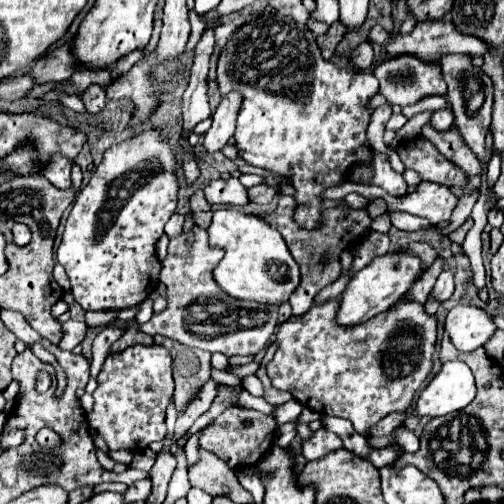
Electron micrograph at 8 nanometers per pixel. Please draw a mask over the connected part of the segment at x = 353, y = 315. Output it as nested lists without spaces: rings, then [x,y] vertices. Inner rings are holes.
[[[388,252],[382,256],[376,256],[366,268],[354,274],[352,282],[342,294],[340,300],[340,312],[338,312],[338,324],[360,324],[378,312],[384,312],[390,308],[406,290],[414,286],[422,272],[422,260],[408,252]]]

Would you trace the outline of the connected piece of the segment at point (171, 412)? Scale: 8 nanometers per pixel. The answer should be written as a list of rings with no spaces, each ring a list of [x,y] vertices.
[[[172,397],[172,400],[170,401],[170,404],[166,410],[166,427],[168,429],[167,436],[169,438],[172,438],[174,436],[174,427],[175,427],[177,418],[178,418],[178,415],[174,406],[174,398]]]

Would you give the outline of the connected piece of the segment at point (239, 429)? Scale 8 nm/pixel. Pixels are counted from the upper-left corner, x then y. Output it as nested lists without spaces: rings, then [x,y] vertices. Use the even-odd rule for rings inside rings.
[[[232,406],[226,412],[222,412],[212,424],[208,424],[208,428],[200,436],[200,446],[204,450],[216,454],[218,458],[222,458],[230,468],[254,466],[260,460],[262,452],[266,452],[274,444],[276,426],[278,424],[276,424],[274,416],[266,416],[262,412],[256,412],[256,410],[244,408],[244,406]],[[244,420],[252,422],[252,426],[248,430],[242,426]]]

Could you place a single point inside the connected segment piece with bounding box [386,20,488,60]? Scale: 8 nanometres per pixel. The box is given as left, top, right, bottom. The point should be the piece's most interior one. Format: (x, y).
(429, 40)

